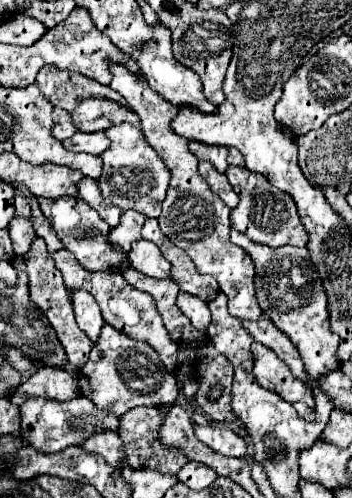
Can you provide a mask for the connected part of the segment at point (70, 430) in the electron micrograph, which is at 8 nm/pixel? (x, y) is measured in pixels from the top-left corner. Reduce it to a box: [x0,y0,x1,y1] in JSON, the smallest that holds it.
[21,397,121,453]

